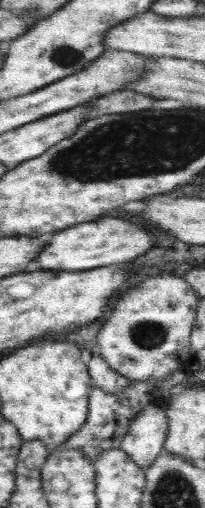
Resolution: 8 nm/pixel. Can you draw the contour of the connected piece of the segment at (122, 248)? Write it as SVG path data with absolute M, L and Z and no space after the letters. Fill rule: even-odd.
M107 216L99 221L80 222L75 227L56 231L53 241L39 253L37 263L53 271L83 271L99 265L105 267L125 263L139 255L145 255L152 248L152 243L155 243L152 239L156 238L144 223L132 224L124 219L115 219L115 216Z

